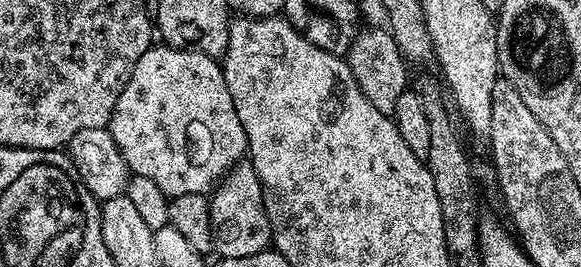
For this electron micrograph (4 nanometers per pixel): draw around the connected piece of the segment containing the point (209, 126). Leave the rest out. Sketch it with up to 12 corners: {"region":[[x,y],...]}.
{"region":[[150,46],[107,127],[133,176],[208,193],[246,155],[222,65]]}

